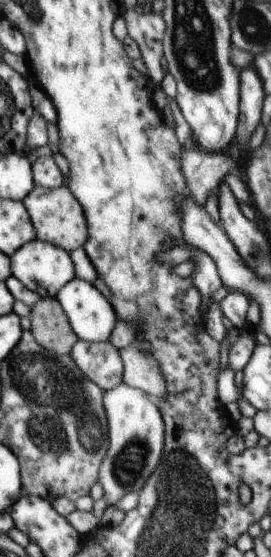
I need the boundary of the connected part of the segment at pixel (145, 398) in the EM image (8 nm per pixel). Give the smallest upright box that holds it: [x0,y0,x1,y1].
[98,381,165,506]

